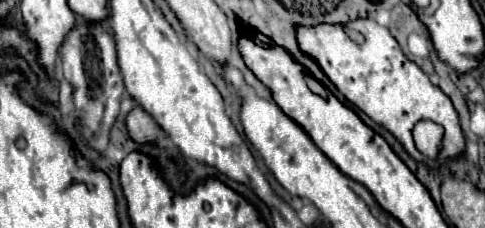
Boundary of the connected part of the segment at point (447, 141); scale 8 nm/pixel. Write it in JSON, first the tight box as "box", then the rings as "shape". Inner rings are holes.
{"box":[295,18,467,168],"shape":[[[361,18],[351,20],[349,24],[317,24],[313,28],[297,24],[295,36],[301,52],[305,52],[305,56],[309,56],[311,60],[317,60],[319,68],[337,86],[337,90],[371,120],[387,128],[415,162],[437,168],[451,158],[465,156],[467,140],[461,132],[459,118],[451,100],[439,86],[429,82],[427,74],[415,62],[411,62],[401,52],[397,40],[387,28],[379,26],[375,20]],[[419,120],[433,120],[445,128],[443,150],[437,162],[421,156],[413,146],[411,130]]]}

